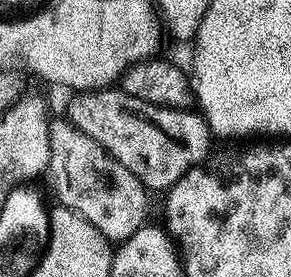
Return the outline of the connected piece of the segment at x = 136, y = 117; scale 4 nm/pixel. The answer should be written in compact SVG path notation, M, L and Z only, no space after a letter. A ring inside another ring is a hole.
M116 86L89 90L75 98L71 124L100 143L153 193L173 188L178 178L204 163L213 151L212 131L199 111L142 102Z

